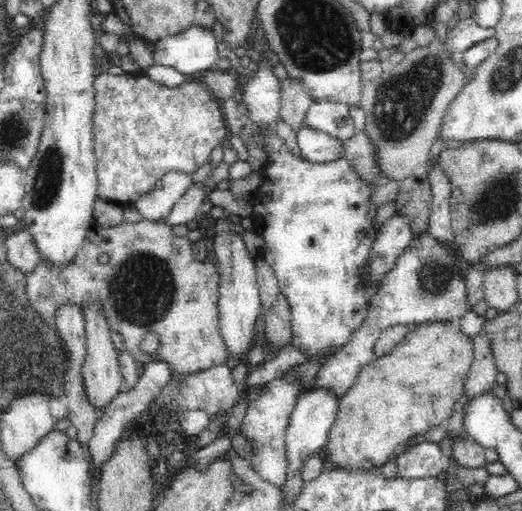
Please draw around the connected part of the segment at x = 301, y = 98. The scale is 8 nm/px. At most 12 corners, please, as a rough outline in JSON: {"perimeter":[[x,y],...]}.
{"perimeter":[[281,82],[279,114],[294,132],[313,102],[303,82]]}

